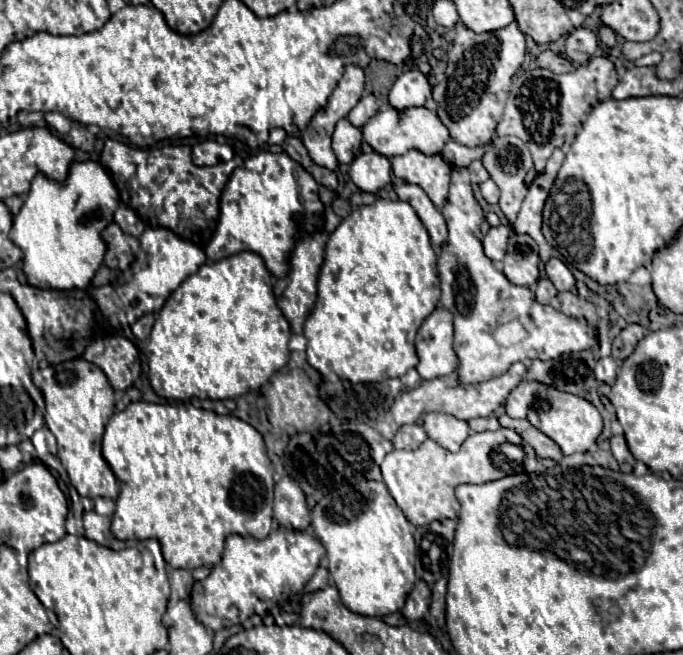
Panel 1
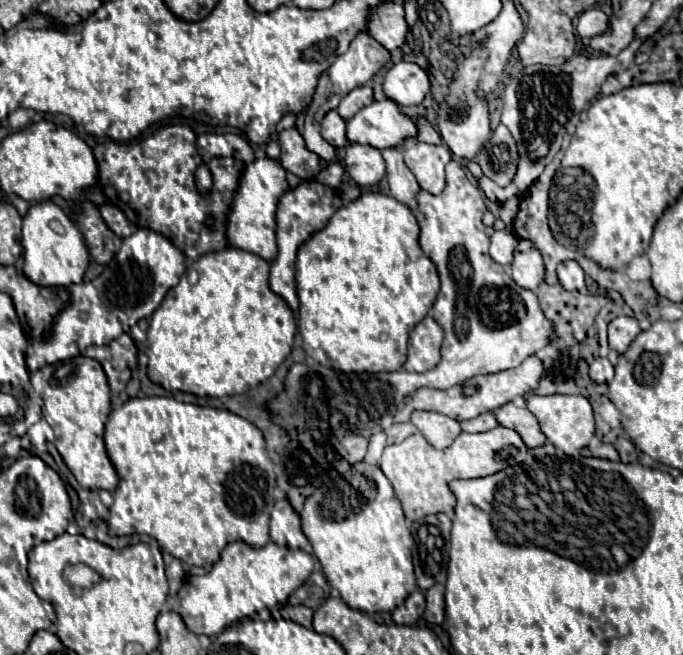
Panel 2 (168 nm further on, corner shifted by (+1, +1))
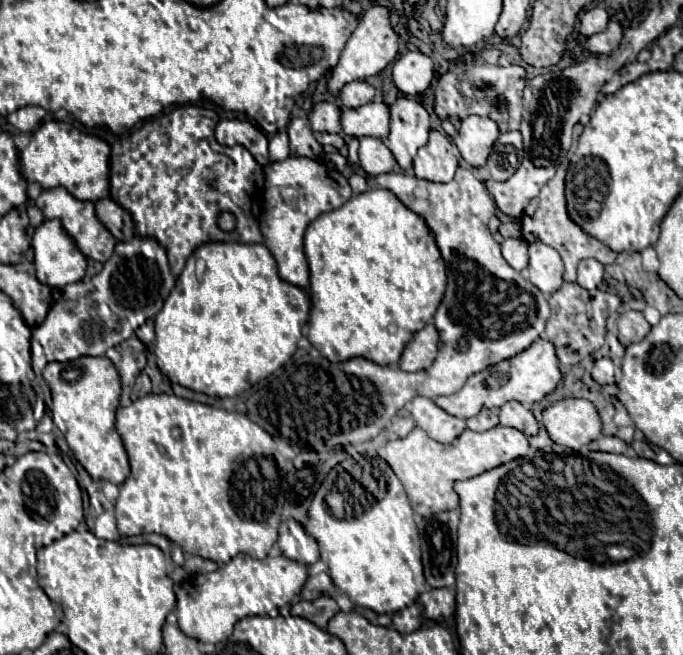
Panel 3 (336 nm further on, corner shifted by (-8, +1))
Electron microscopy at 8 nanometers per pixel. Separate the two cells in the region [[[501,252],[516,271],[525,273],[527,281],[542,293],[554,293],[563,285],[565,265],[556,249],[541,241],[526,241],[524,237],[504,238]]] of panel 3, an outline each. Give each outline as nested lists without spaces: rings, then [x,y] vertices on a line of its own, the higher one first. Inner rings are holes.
[[[504,238],[501,244],[501,252],[506,262],[516,271],[526,273],[529,264],[529,254],[527,249],[528,241],[522,238]]]
[[[528,241],[529,264],[526,270],[527,281],[542,293],[554,293],[563,285],[565,265],[556,249],[541,241]]]

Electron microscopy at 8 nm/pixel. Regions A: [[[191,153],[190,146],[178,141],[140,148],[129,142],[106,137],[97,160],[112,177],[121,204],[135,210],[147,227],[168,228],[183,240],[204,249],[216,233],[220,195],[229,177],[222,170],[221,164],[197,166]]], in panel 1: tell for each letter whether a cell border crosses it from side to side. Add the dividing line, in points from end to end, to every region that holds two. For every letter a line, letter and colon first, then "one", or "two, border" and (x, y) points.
A: one

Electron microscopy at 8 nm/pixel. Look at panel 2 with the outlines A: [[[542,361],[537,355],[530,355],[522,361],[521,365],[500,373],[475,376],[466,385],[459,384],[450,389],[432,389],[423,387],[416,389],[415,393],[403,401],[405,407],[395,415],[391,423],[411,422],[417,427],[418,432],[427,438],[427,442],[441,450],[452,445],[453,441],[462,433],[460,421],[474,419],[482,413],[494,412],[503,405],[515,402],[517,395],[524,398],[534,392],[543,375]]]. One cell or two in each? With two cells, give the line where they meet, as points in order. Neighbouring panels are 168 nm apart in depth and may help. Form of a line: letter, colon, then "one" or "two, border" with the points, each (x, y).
A: two, border (410, 421), (410, 415), (415, 410), (420, 409), (436, 410), (459, 421)

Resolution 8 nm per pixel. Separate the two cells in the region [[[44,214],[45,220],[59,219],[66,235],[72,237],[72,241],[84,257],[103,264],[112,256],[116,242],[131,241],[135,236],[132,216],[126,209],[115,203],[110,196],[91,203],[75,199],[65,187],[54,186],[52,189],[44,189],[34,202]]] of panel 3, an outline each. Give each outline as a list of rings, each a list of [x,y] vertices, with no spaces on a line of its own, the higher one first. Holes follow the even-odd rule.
[[[54,186],[52,189],[44,189],[34,202],[44,214],[45,220],[59,219],[66,235],[72,237],[72,241],[84,257],[103,264],[112,256],[116,239],[112,233],[100,223],[95,213],[95,205],[91,201],[75,199],[65,187]]]
[[[110,196],[96,201],[94,205],[98,220],[112,233],[116,242],[131,241],[134,238],[134,223],[126,209],[115,203]]]

